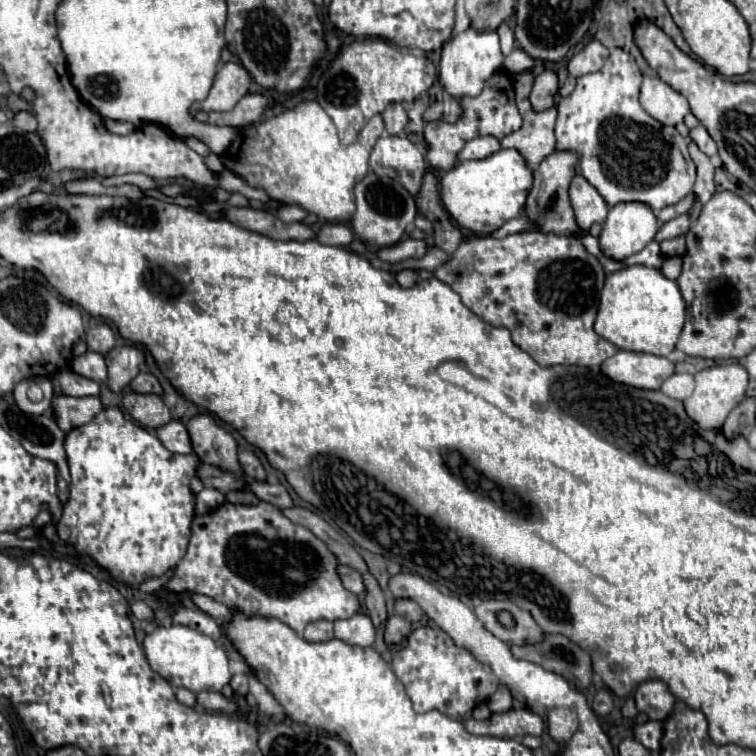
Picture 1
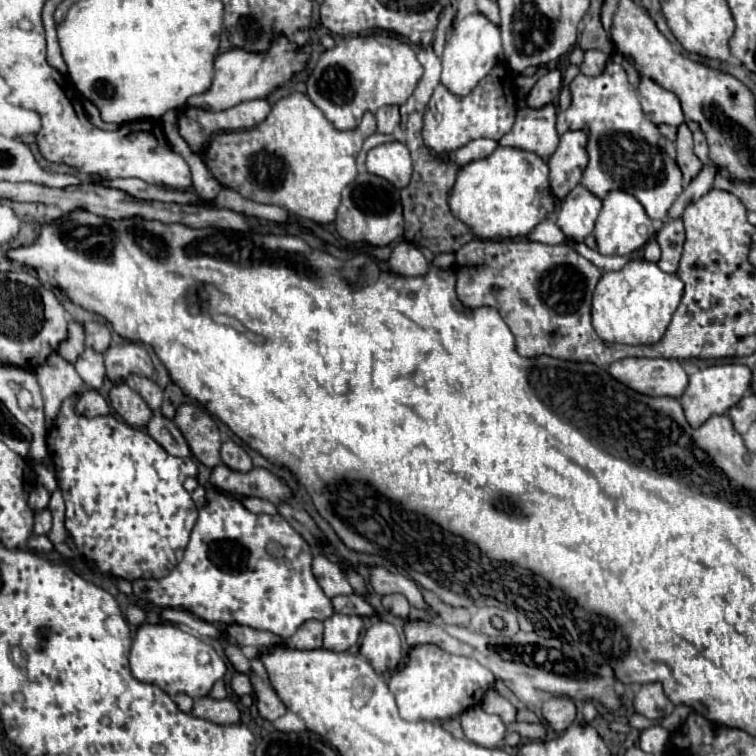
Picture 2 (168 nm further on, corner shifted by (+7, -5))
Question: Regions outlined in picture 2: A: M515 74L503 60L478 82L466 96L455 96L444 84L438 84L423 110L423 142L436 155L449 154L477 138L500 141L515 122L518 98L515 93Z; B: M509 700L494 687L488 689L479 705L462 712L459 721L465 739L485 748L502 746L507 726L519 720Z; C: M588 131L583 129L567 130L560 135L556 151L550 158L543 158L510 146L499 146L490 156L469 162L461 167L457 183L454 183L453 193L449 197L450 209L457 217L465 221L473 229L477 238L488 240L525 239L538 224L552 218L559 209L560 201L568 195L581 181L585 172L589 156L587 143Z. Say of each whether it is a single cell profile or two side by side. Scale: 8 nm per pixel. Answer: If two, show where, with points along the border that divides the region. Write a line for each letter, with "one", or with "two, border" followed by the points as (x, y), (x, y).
A: one
B: two, border (479, 704), (486, 711), (495, 713), (506, 727)
C: two, border (547, 159), (550, 190), (559, 201)

